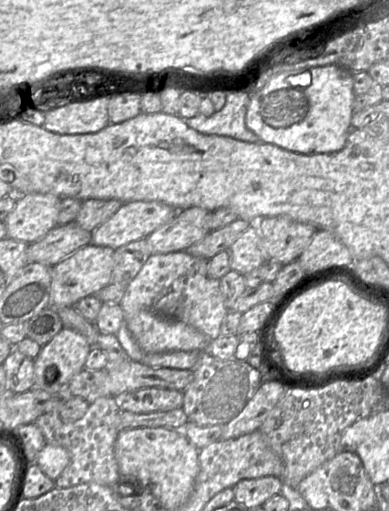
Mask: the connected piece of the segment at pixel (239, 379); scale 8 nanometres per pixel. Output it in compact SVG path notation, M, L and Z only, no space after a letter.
M207 350L200 351L192 371L192 382L182 391L182 409L188 421L200 427L229 423L244 409L262 384L260 370L247 361L218 359Z

